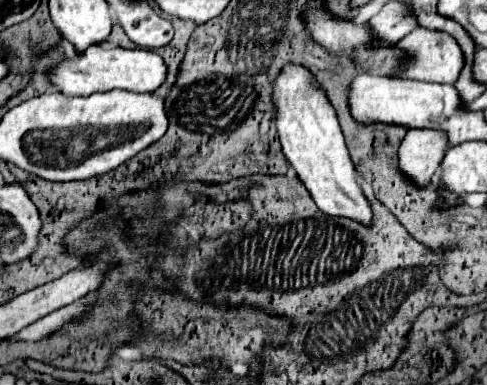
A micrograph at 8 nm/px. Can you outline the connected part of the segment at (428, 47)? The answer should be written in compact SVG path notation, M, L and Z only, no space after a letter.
M417 26L411 34L407 34L399 46L409 54L407 58L407 70L401 74L401 78L411 80L423 80L423 82L439 82L439 84L453 84L457 82L461 68L465 66L465 56L461 46L455 42L451 34L445 34L443 30L423 30Z

